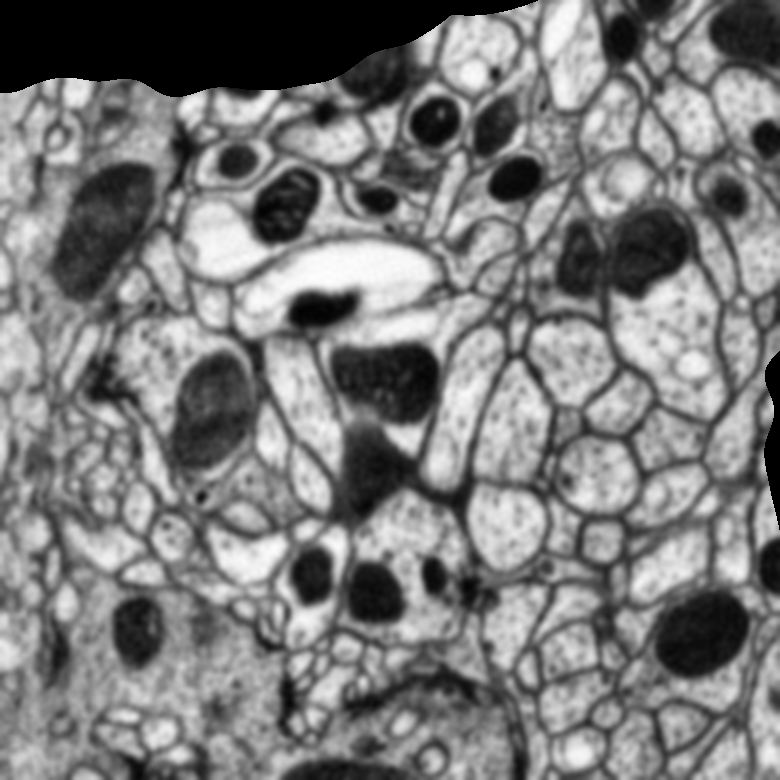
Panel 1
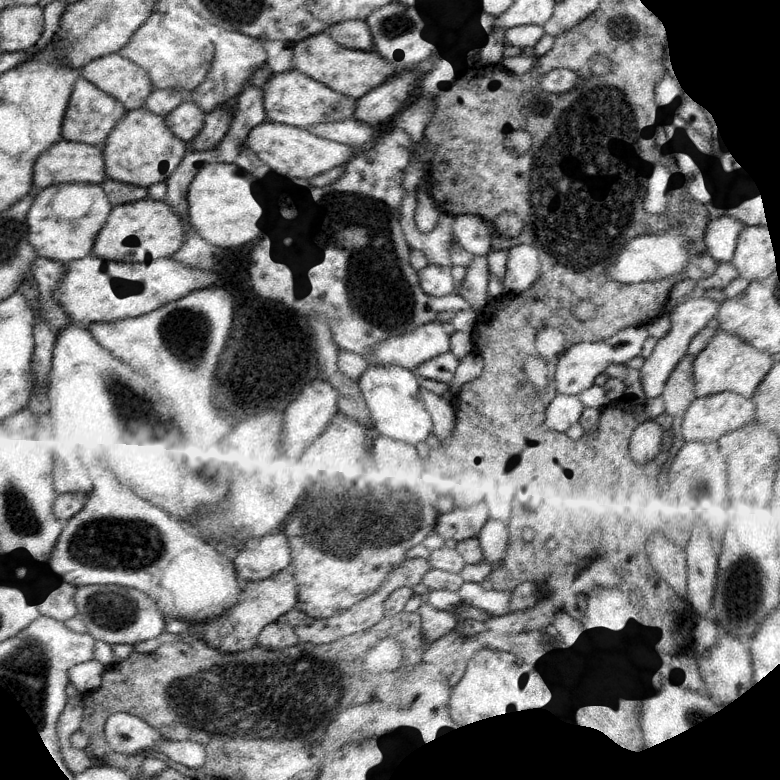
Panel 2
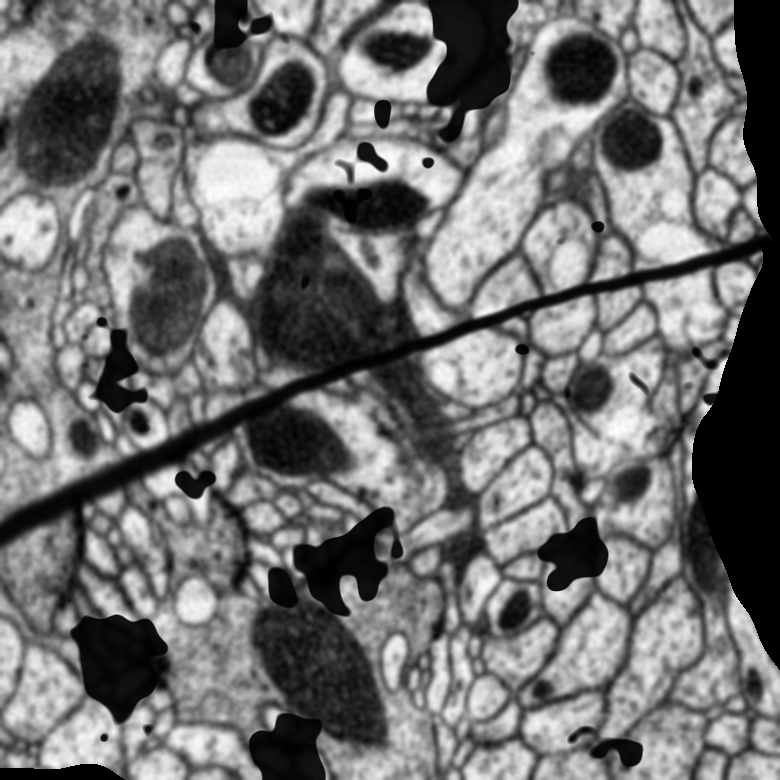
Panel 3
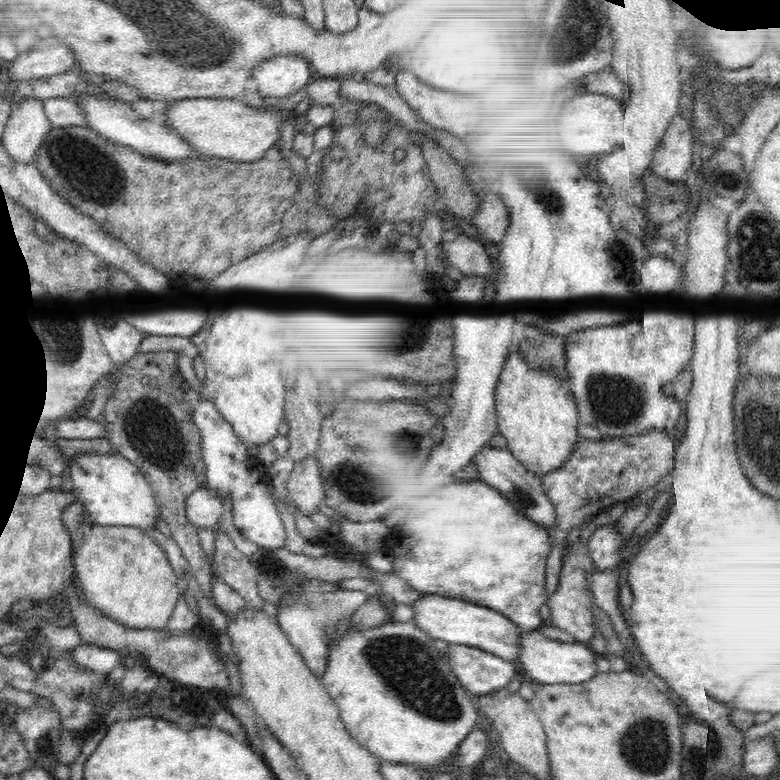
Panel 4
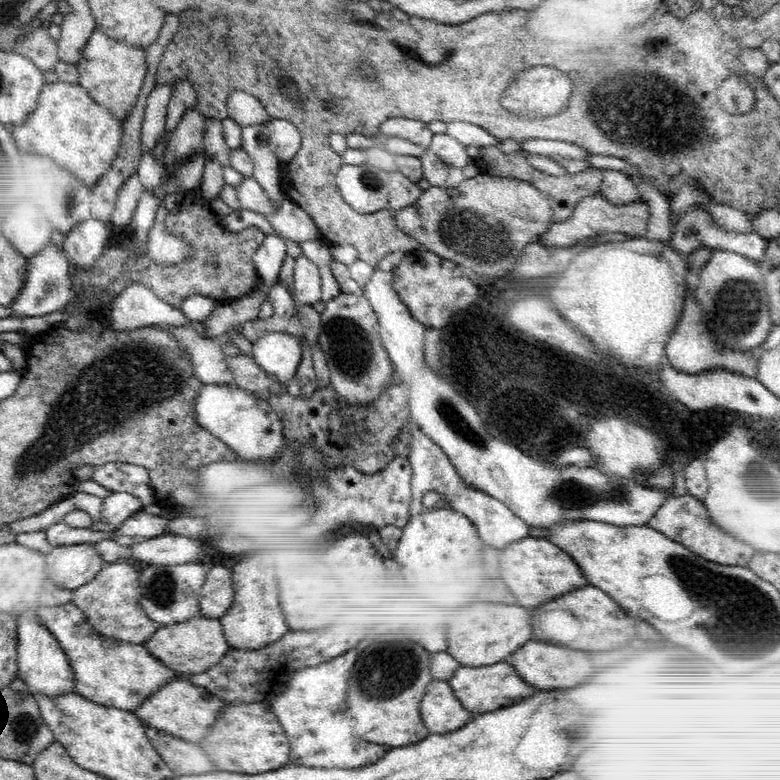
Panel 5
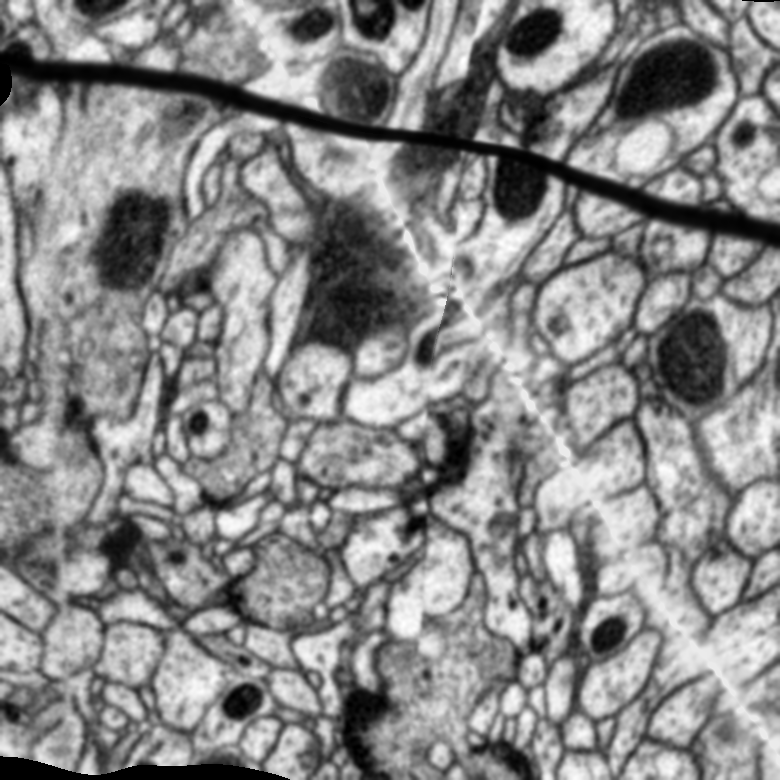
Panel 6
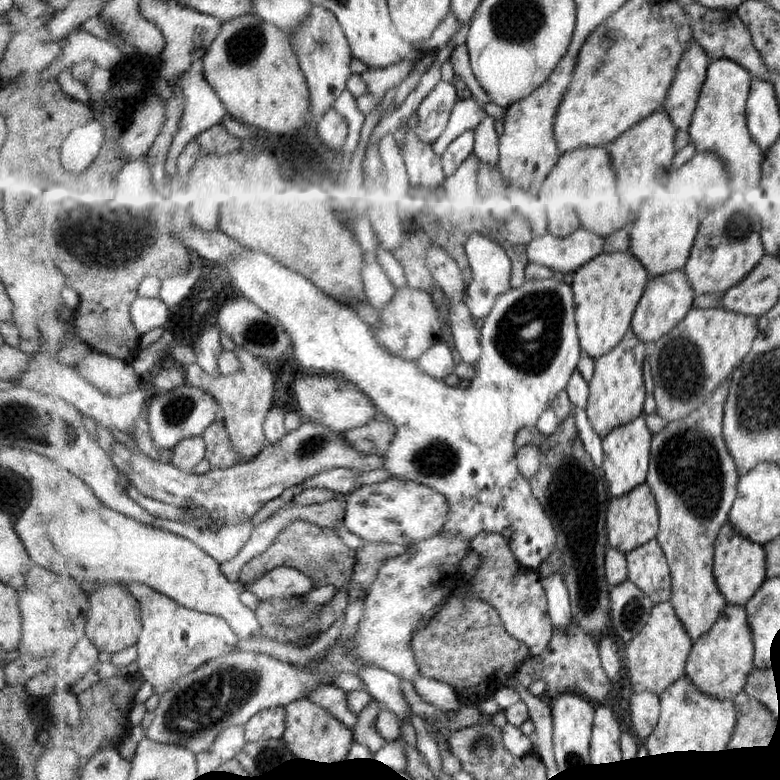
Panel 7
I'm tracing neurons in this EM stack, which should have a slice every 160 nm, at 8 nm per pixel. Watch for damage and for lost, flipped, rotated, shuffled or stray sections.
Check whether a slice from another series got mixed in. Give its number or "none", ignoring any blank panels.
4

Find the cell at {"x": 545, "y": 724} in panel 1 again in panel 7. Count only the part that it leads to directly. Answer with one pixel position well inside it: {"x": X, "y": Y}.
{"x": 628, "y": 524}

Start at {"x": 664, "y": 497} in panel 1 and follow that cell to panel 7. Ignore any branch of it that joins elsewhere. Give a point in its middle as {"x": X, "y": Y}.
{"x": 756, "y": 295}

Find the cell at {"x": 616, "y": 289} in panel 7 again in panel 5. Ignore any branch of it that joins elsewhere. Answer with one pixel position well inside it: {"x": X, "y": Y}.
{"x": 439, "y": 556}

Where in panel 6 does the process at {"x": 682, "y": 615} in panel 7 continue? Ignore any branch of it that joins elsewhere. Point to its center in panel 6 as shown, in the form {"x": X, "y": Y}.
{"x": 694, "y": 517}

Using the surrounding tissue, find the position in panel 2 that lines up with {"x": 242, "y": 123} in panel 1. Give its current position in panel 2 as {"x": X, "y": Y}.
{"x": 73, "y": 624}

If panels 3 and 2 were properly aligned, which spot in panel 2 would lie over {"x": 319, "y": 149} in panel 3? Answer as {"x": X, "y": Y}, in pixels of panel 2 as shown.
{"x": 132, "y": 477}

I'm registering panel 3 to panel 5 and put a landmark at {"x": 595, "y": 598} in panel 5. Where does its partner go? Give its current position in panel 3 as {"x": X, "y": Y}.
{"x": 549, "y": 220}

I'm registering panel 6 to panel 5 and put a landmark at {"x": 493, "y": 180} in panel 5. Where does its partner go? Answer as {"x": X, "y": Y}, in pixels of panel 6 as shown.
{"x": 197, "y": 276}

